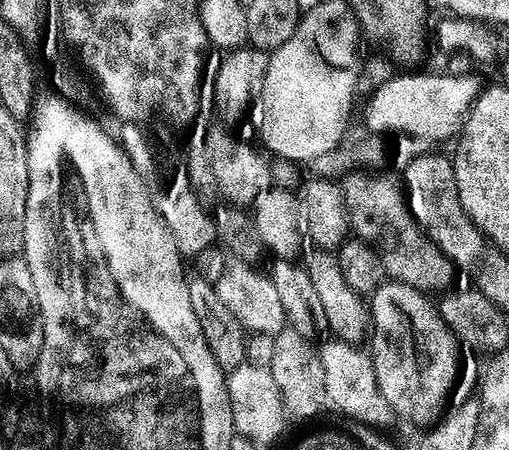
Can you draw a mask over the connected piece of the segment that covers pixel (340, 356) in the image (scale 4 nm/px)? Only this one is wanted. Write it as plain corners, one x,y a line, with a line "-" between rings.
331,338
328,341
328,344
318,345
321,366
325,366
326,407
332,408
340,417
365,423
375,429
386,429
386,424
390,420
394,421
396,415
389,402
385,402
381,386
377,386
377,374
373,370
370,355
364,349
363,353
359,344
350,344
338,338

